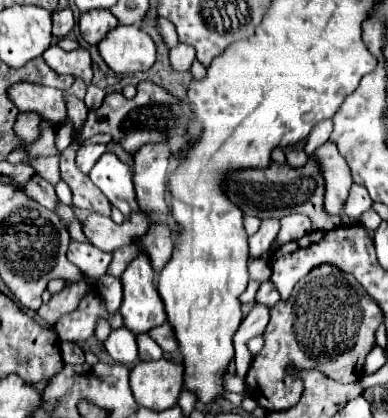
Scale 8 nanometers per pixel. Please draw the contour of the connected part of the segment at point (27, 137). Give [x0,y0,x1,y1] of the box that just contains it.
[16,112,42,142]

